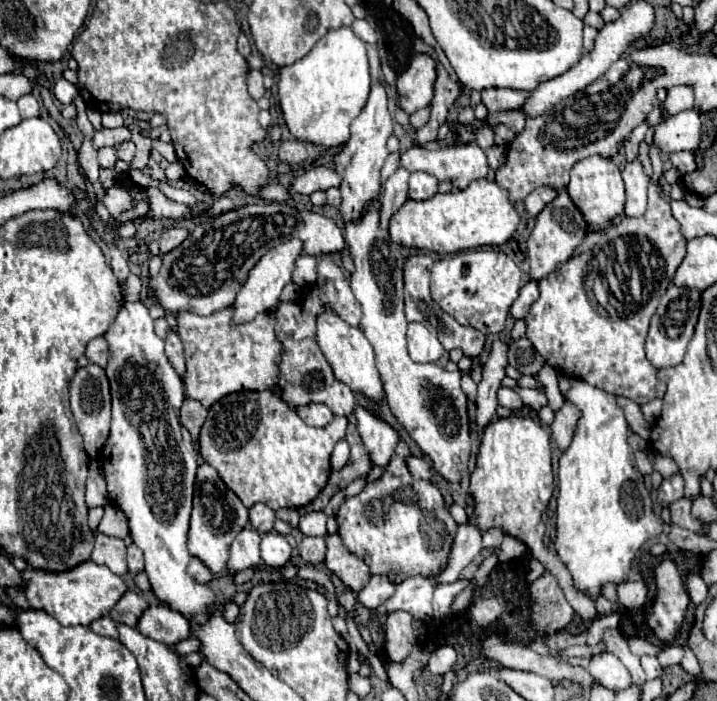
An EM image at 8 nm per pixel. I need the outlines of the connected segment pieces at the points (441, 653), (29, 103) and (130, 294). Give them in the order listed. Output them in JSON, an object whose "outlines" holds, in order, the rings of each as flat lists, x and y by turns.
{"outlines":[[[442,645,430,657,430,671,434,675,444,675,444,673,448,673,452,669,454,663,456,663,456,651,450,645]],[[22,95,18,99,18,109,22,119,30,119,30,117,38,117,38,101,34,99,34,95]],[[130,275,128,281,126,281,126,295,124,295,124,299,134,303,134,301,140,301,140,295,142,295,142,281,136,275]]]}

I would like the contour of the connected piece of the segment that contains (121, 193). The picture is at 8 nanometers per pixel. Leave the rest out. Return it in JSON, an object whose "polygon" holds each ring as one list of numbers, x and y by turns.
{"polygon":[[112,185,110,189,106,189,106,195,104,195,104,205,106,209,110,211,112,217,118,217,122,211,126,211,130,205,132,205,132,199,140,199,142,195,136,193,136,191,126,191,124,187,120,185]]}

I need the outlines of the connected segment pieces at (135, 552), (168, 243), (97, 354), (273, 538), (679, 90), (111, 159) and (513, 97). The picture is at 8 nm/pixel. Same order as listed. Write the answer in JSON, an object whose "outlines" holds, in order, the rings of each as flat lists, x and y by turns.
{"outlines":[[[130,545,130,547,128,547,128,571,130,571,130,575,136,575,136,573,142,571,142,569,144,569,142,551,140,551,140,547]],[[172,227,172,229,164,231,162,237,160,237,160,255,170,253,170,251,172,251,174,247,178,247,186,237,188,237,188,231,182,229,182,227]],[[96,337,88,343,86,347,86,357,90,363,96,363,100,367,106,367,108,363,108,357,110,357,110,349,108,349,108,343,104,337]],[[268,531,262,537,262,545,260,545,260,555,264,565,268,567,284,567,290,561,290,545,286,541,284,535,280,535,278,531]],[[678,85,678,87,668,89,668,97,664,101,666,115,676,115,676,113,692,109,692,107,694,107,694,93,690,87]],[[103,147,97,151,97,159,101,168,114,168,118,158,113,147]],[[484,89,482,91,482,103,488,107,490,113,508,111,508,109,520,111,528,97,530,97,528,91,518,91,518,89]]]}

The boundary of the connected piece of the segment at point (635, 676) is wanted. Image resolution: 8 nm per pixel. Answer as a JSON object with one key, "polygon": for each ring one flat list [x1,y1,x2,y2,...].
{"polygon":[[608,629,604,633,604,643,608,647,610,653,614,653,630,671,632,675,632,681,638,683,638,685,644,685,646,677,644,677,644,671,642,671,642,665,640,665,640,659,636,659,630,649,628,649,628,641,622,639,622,635,618,633,618,629]]}

